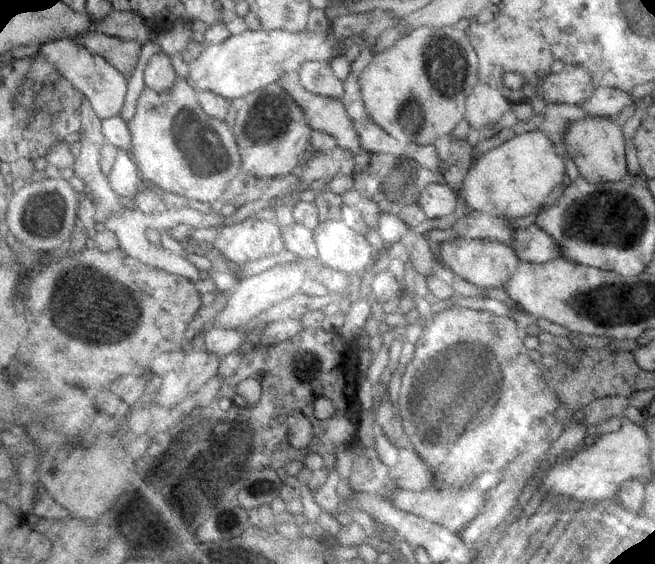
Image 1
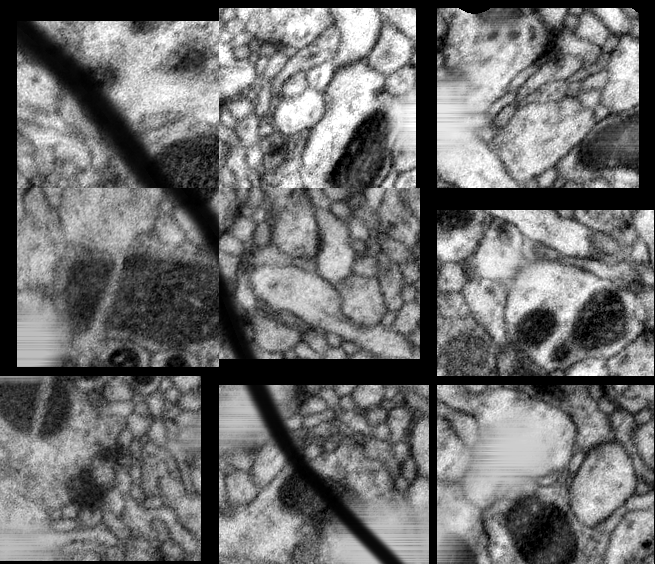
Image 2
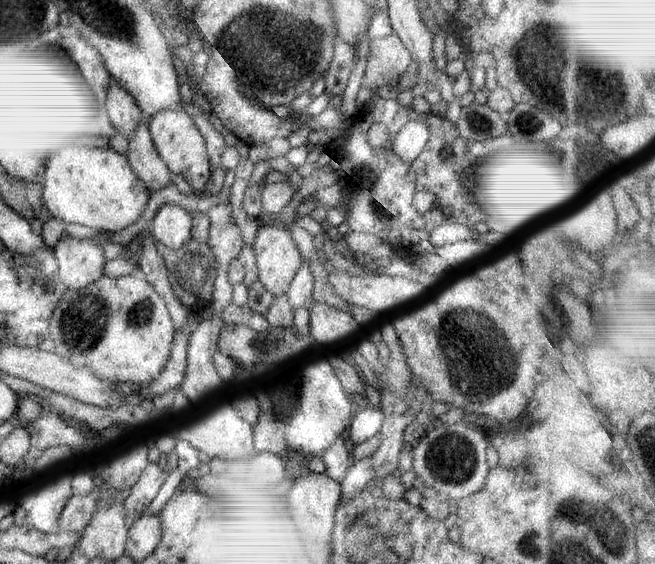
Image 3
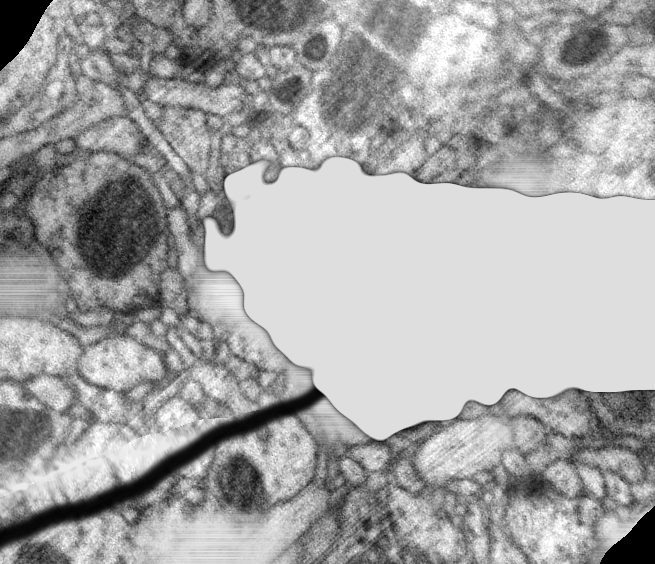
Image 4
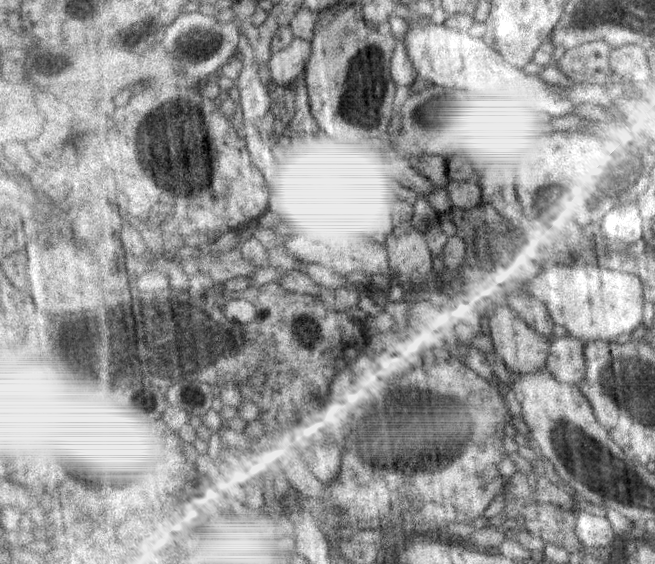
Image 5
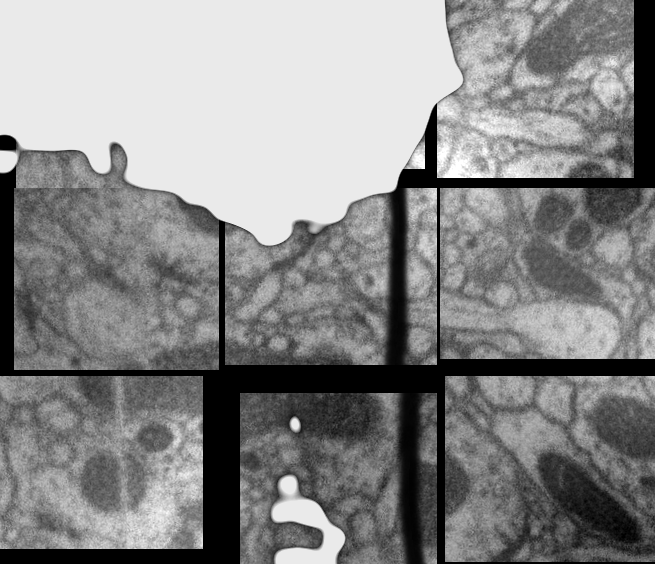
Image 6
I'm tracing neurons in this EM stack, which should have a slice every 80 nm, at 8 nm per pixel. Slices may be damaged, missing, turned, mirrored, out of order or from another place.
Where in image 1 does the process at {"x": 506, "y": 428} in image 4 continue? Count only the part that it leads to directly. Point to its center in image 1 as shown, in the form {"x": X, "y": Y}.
{"x": 240, "y": 65}

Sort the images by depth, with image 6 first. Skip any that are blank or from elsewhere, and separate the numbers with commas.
6, 2, 5, 1, 3, 4

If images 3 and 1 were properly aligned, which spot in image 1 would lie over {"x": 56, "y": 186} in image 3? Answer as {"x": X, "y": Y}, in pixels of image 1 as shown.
{"x": 548, "y": 148}

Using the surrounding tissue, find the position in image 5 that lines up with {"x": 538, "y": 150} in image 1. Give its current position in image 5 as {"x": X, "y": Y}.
{"x": 634, "y": 297}

